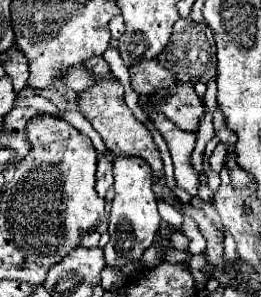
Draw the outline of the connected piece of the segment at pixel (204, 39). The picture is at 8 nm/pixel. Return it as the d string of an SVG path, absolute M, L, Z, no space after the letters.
M180 17L176 21L176 33L172 35L168 47L160 53L160 65L172 73L176 73L184 83L208 83L216 79L216 45L214 45L214 35L208 25L196 23L192 19Z

